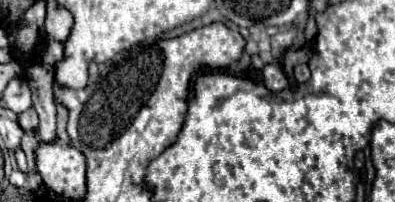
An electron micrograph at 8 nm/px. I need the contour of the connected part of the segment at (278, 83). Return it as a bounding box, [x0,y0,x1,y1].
[262,63,288,91]

